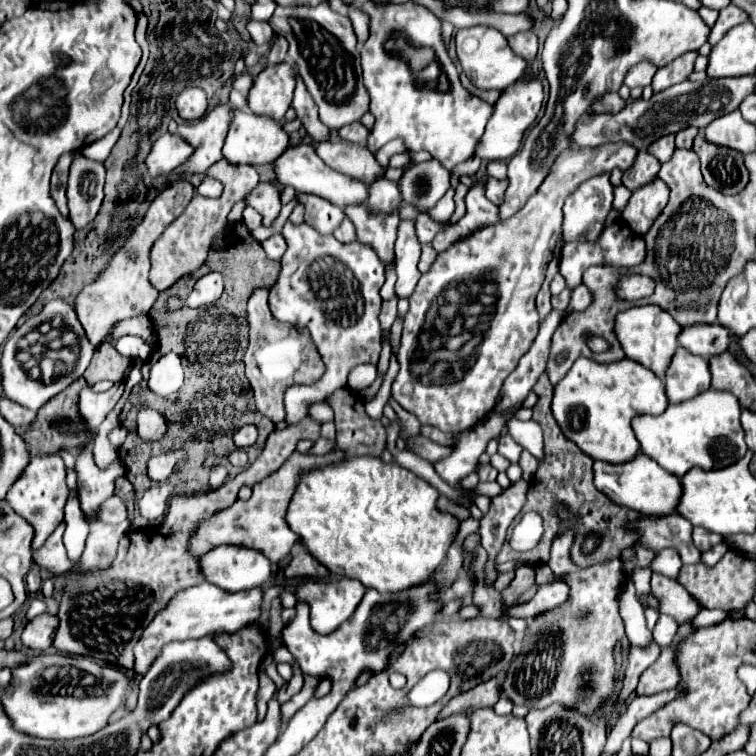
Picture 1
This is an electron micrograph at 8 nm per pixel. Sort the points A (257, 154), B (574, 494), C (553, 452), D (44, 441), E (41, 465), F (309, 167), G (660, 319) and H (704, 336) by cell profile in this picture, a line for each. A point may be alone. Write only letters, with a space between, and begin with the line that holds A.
A
B C
D
E
F
G
H

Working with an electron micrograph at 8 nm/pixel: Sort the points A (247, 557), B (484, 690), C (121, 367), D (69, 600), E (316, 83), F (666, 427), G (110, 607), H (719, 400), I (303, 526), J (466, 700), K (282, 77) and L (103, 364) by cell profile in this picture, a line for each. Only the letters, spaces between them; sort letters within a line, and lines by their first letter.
A
B J
C L
D G
E
F H
I
K

